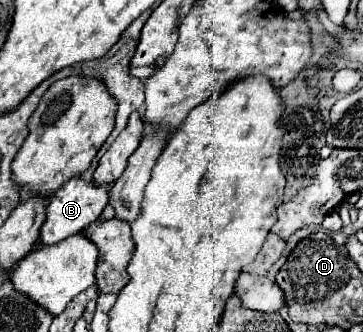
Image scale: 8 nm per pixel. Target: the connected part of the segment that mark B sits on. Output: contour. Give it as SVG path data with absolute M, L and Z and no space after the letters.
M75 177L75 181L67 181L67 185L63 185L63 189L59 189L59 193L55 193L55 197L51 197L47 205L47 219L41 227L39 239L45 245L53 245L73 233L83 231L103 213L109 201L109 193L111 193L111 185L95 185L95 181L85 181L83 177Z

